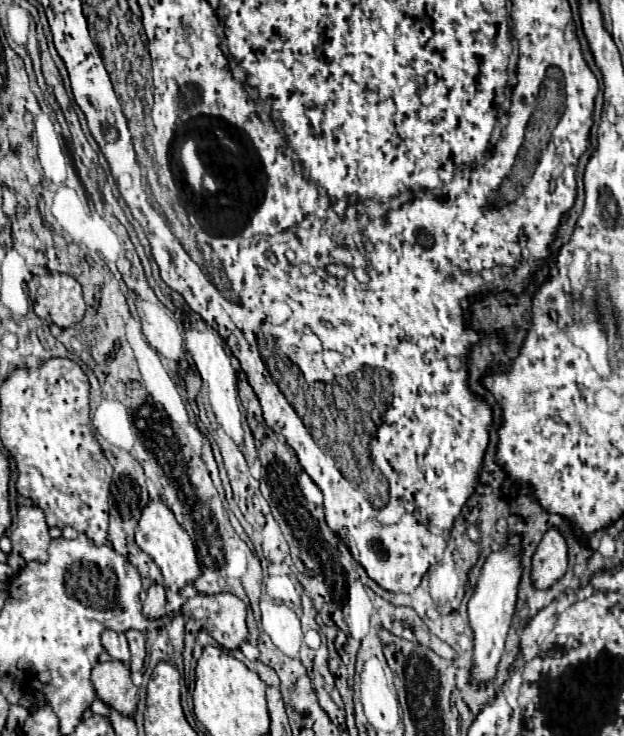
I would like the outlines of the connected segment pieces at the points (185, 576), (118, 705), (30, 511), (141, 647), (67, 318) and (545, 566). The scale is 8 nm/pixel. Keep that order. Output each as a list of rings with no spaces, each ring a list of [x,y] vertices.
[[[149,501],[147,507],[143,509],[137,531],[135,531],[135,541],[157,563],[157,567],[161,569],[161,573],[165,577],[165,585],[171,591],[179,591],[181,587],[193,583],[199,577],[201,569],[199,569],[199,563],[197,563],[193,541],[183,531],[183,527],[179,527],[171,509],[167,505],[163,505],[161,501]]]
[[[121,661],[97,663],[91,671],[91,683],[95,687],[97,699],[101,699],[107,707],[115,709],[123,717],[131,717],[139,697],[137,687],[131,681],[131,673]]]
[[[19,507],[17,527],[11,533],[13,553],[19,553],[25,561],[47,561],[49,533],[43,511],[39,507]]]
[[[129,629],[125,633],[127,641],[129,641],[129,651],[131,651],[131,673],[133,673],[133,681],[135,685],[141,683],[141,667],[143,667],[143,661],[145,661],[145,635],[141,631],[135,631],[135,629]]]
[[[45,273],[33,277],[27,287],[35,315],[47,323],[65,329],[83,319],[85,301],[75,277]]]
[[[549,529],[535,555],[531,565],[531,585],[533,589],[547,591],[551,589],[567,569],[567,545],[557,529]]]

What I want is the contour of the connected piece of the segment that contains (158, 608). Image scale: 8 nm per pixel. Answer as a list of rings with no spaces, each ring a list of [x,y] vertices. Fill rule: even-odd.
[[[151,585],[147,591],[147,599],[143,603],[143,615],[147,619],[161,619],[165,617],[165,589],[159,585]]]

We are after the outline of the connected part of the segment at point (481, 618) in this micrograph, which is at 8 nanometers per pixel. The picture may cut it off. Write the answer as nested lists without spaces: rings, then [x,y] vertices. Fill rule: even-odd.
[[[511,535],[509,545],[503,551],[495,551],[487,557],[477,589],[469,601],[469,625],[475,633],[475,649],[473,649],[473,667],[471,667],[471,683],[473,685],[487,685],[495,679],[497,667],[503,655],[505,637],[513,619],[515,599],[517,599],[517,585],[521,577],[521,563],[519,563],[519,537]]]

